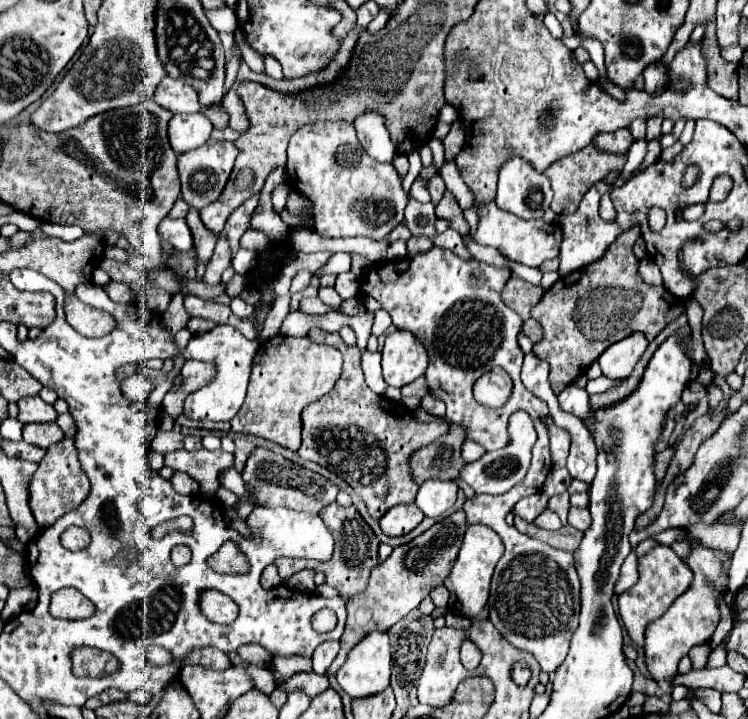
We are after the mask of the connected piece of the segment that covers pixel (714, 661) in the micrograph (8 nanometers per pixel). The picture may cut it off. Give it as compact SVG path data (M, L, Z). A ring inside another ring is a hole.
M730 632L727 634L725 639L719 644L719 646L710 653L706 668L717 668L726 664L727 651L725 647L726 641L728 641L729 636Z

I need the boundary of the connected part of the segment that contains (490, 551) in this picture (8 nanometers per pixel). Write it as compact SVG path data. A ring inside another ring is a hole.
M468 525L464 539L462 539L462 547L458 553L458 559L454 561L454 567L450 571L450 575L446 577L444 585L450 591L450 605L458 607L458 613L466 615L466 617L474 617L478 615L486 601L488 601L488 589L490 589L490 579L494 573L494 567L498 563L498 559L504 553L504 545L502 539L486 525Z

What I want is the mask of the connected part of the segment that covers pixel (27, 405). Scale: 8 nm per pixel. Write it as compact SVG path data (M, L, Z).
M38 395L36 397L22 397L18 401L18 421L20 423L48 423L56 421L58 413L52 405L44 403Z

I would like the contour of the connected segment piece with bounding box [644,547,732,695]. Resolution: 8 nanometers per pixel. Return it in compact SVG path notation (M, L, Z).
M692 547L690 555L684 559L688 569L694 575L694 581L690 589L686 589L672 605L670 609L654 619L646 627L646 639L644 639L644 661L648 667L648 673L654 677L654 681L662 687L666 695L672 693L672 679L678 673L678 661L688 655L688 651L694 645L706 643L718 621L720 621L720 605L718 599L728 591L728 571L732 563L732 553L722 549L706 549L706 547Z

